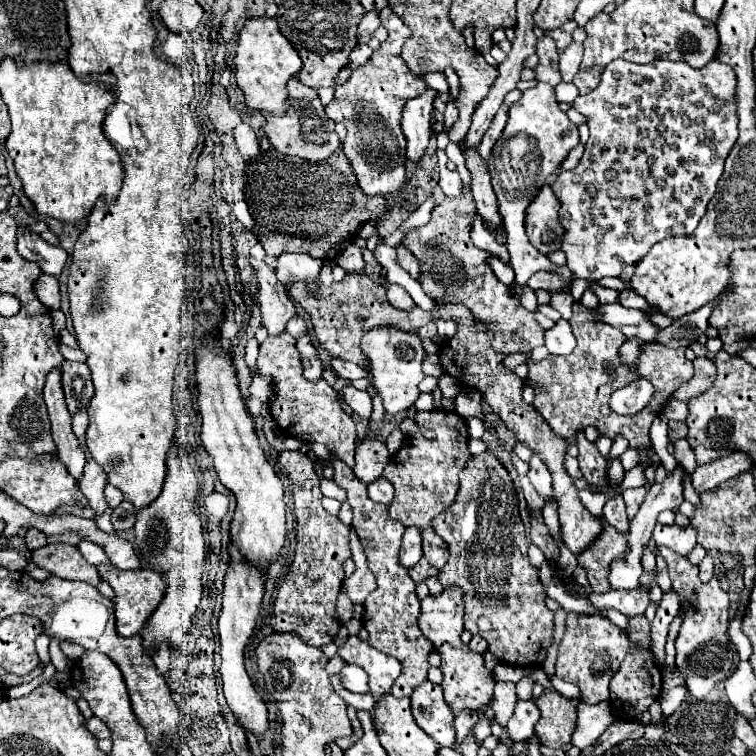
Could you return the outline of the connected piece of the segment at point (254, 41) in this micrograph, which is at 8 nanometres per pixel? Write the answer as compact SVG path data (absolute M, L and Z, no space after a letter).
M267 17L247 19L245 27L239 33L237 53L233 63L235 63L237 85L245 93L245 103L249 109L277 117L289 111L287 81L299 75L303 61L297 55L297 51L291 47L291 43L281 35L275 19L267 19Z

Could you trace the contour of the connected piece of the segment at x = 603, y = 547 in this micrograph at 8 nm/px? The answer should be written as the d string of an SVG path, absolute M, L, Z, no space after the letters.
M603 519L603 529L599 537L577 555L577 563L587 571L589 585L595 593L611 591L609 585L609 569L611 563L627 551L627 533L617 531Z

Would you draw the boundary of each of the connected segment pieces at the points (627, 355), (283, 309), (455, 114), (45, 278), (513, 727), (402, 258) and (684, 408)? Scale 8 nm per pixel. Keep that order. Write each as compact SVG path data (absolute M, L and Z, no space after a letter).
M631 339L631 341L627 341L623 347L621 347L621 357L625 359L625 363L635 363L635 359L637 359L637 353L639 353L639 347L641 347L641 343L643 341L637 341L637 339Z
M251 257L251 265L257 269L259 281L259 309L263 317L263 327L267 327L269 335L281 335L287 327L287 321L297 315L293 301L289 299L285 287L275 279L273 269L265 261L257 261Z
M451 99L447 103L447 109L445 109L443 115L445 115L445 129L449 129L459 119L459 109L457 109L457 101L455 99Z
M42 273L39 276L39 281L35 283L35 293L37 293L39 301L45 307L49 307L51 311L59 309L61 297L59 297L59 280L57 277L51 277L51 275Z
M527 699L527 701L517 701L515 705L515 713L507 723L509 735L513 741L523 741L529 735L533 735L533 727L537 723L537 719L541 717L541 711L535 705L535 699Z
M403 245L397 247L397 265L401 265L413 279L419 277L419 263Z
M671 397L665 404L662 414L668 420L685 421L688 416L688 406L685 402Z

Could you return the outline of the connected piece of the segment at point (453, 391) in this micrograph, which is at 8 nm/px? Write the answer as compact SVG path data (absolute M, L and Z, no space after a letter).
M441 375L439 389L441 389L441 393L443 393L443 399L449 399L449 401L453 401L453 399L459 395L459 391L461 391L459 383L457 383L455 379L451 379L449 375Z

